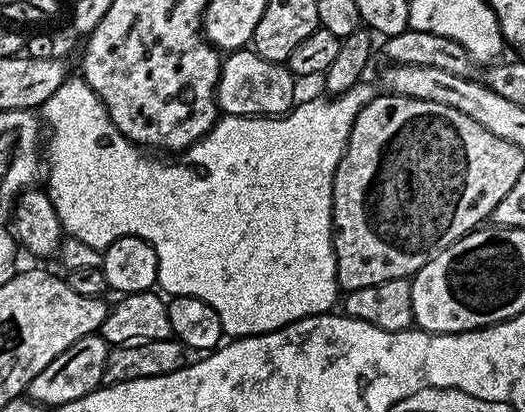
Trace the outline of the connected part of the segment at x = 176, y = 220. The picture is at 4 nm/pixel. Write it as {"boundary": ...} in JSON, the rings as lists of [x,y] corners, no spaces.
{"boundary":[[[68,76],[49,96],[49,100],[41,107],[41,118],[51,129],[51,139],[45,142],[45,178],[47,183],[45,189],[49,197],[53,200],[53,208],[57,208],[57,216],[63,225],[63,232],[67,238],[81,240],[81,244],[89,244],[89,248],[100,252],[107,249],[113,240],[124,238],[125,236],[137,236],[141,240],[148,242],[155,247],[157,252],[157,272],[159,273],[158,289],[164,295],[193,296],[197,300],[205,300],[213,312],[221,320],[221,328],[224,335],[232,339],[248,338],[254,334],[268,334],[274,330],[280,330],[290,322],[296,322],[302,318],[308,318],[314,314],[325,314],[332,309],[331,306],[340,297],[339,281],[335,271],[335,244],[333,241],[333,231],[331,229],[331,197],[333,196],[333,176],[337,172],[337,164],[347,147],[349,132],[353,128],[353,120],[375,99],[376,87],[369,84],[370,81],[359,82],[349,92],[336,94],[323,98],[311,98],[308,102],[300,101],[292,106],[288,114],[278,116],[260,116],[258,118],[236,118],[234,116],[223,116],[215,123],[215,127],[186,150],[176,153],[172,162],[166,162],[166,157],[151,156],[146,158],[144,151],[129,141],[122,132],[113,124],[105,104],[89,88],[87,81],[81,76]]]}

